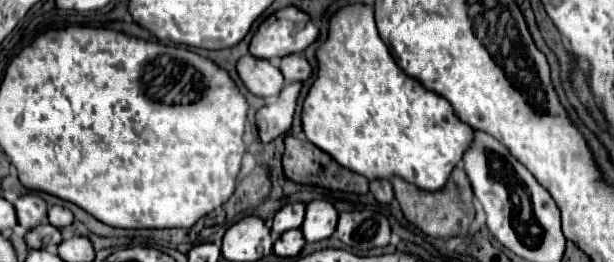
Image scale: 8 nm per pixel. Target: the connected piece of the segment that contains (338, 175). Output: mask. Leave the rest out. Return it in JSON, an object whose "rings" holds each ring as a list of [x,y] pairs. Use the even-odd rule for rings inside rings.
{"rings":[[[288,135],[284,139],[284,145],[286,145],[286,151],[284,151],[282,163],[284,163],[284,175],[290,181],[300,183],[300,185],[318,185],[318,187],[324,187],[324,189],[356,193],[356,195],[366,195],[370,191],[370,183],[368,183],[366,177],[340,167],[328,153],[324,153],[316,145],[308,143],[308,141],[300,141],[300,139],[292,137],[292,135]]]}

